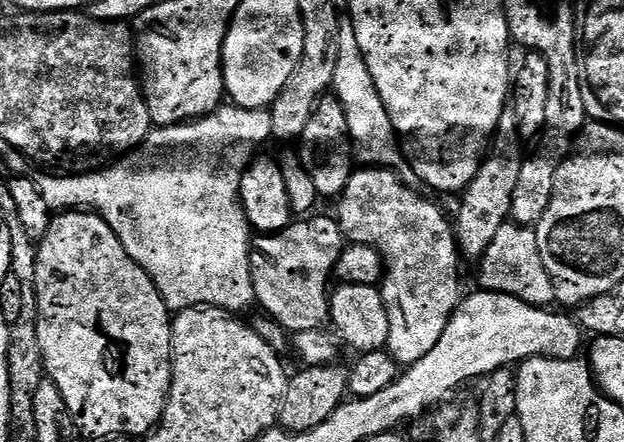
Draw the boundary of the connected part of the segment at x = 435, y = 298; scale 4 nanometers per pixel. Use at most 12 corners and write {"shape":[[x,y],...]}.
{"shape":[[394,168],[333,216],[383,259],[386,352],[425,359],[459,293],[452,222]]}

